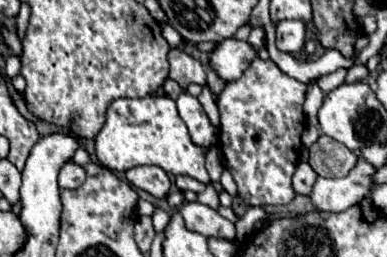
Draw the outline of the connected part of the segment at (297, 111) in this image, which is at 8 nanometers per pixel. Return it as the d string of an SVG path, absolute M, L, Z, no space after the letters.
M255 57L249 69L233 83L227 83L217 99L221 127L219 127L219 147L225 157L225 169L233 175L239 197L247 205L287 205L295 197L291 187L291 177L295 173L301 149L301 133L305 129L305 83L285 75L271 59L263 61Z

